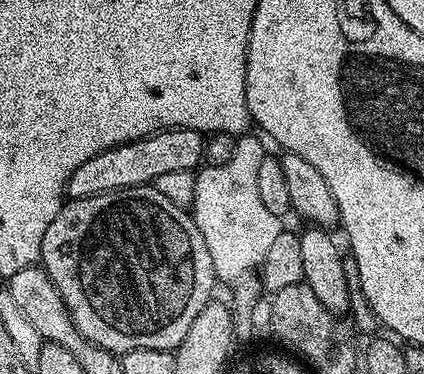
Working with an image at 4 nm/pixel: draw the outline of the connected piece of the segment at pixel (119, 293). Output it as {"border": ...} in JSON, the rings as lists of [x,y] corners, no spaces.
{"border":[[[154,185],[124,187],[120,191],[107,191],[85,199],[68,199],[61,207],[58,217],[54,217],[54,221],[50,221],[50,225],[42,237],[40,263],[44,268],[44,274],[50,277],[50,281],[54,281],[78,333],[82,333],[82,337],[86,341],[113,353],[123,353],[134,349],[162,349],[175,352],[182,337],[186,337],[186,332],[190,330],[194,317],[198,317],[198,313],[202,313],[202,309],[213,298],[212,290],[218,287],[214,265],[210,261],[210,249],[206,249],[206,241],[202,241],[202,233],[198,229],[198,225],[185,208],[174,205],[174,201],[170,201],[170,197],[162,197],[162,193],[158,193],[158,189]]]}

